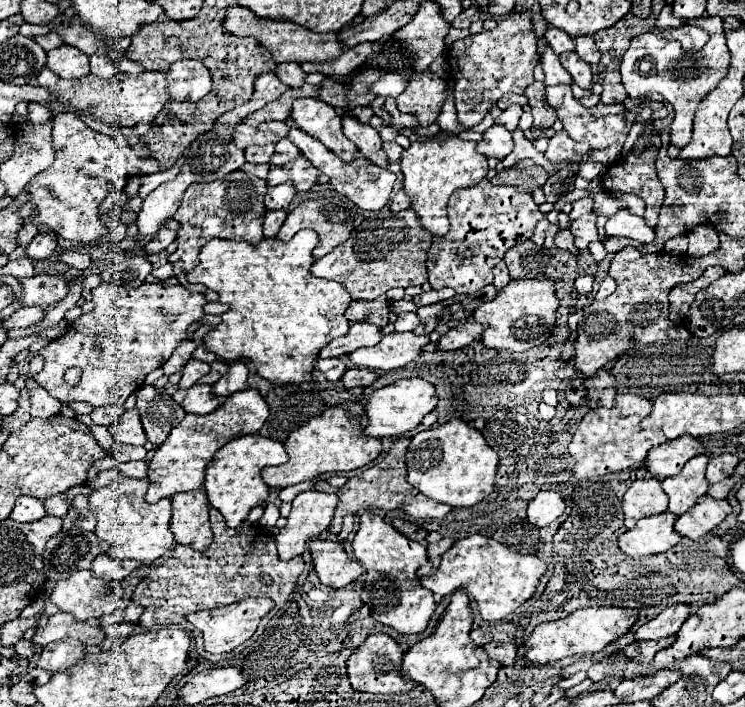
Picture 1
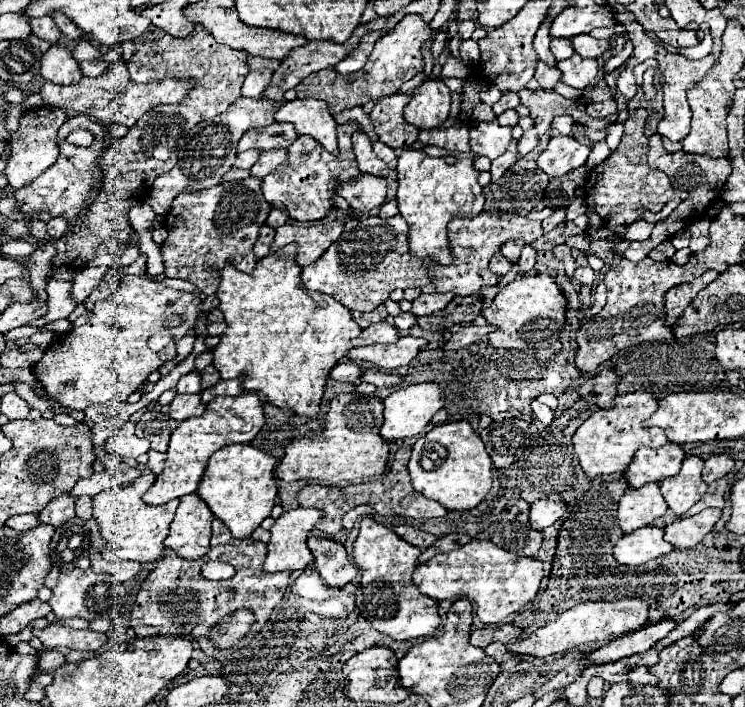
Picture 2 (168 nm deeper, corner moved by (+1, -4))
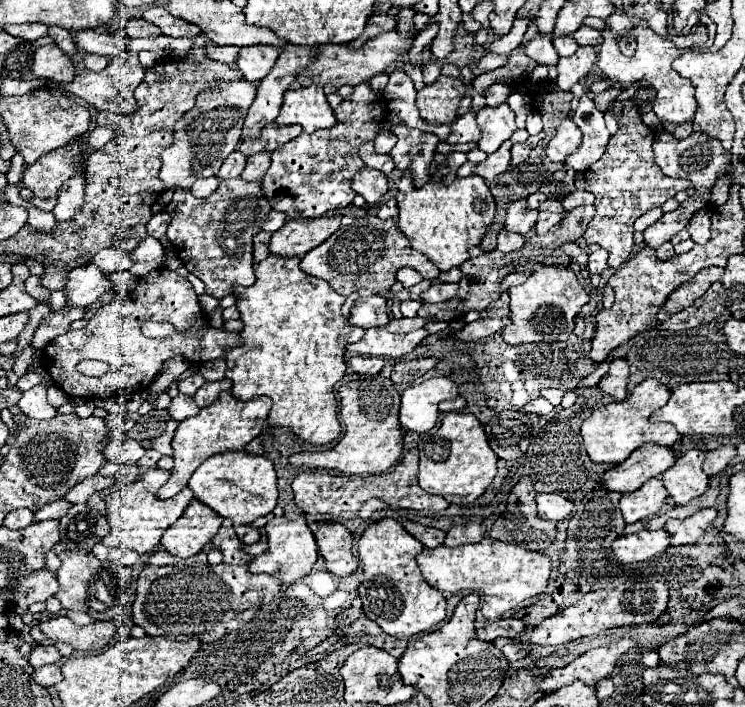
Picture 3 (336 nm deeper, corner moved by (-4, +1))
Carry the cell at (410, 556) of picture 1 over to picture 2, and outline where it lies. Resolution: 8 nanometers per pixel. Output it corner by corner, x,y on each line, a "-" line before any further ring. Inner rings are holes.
364,517
360,521
360,535
352,551
354,563
362,575
356,589
356,607
376,631
396,641
434,635
440,625
438,601
422,595
410,579
420,553
422,551
418,547
406,543
390,527
376,523
372,517

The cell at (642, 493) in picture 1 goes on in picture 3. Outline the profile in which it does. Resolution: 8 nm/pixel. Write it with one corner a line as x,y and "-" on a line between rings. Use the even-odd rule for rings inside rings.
659,478
647,480
639,490
623,494
621,512
627,524
655,516
665,506
667,490

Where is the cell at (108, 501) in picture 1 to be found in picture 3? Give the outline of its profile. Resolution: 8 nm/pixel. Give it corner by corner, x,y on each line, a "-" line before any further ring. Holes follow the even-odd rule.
151,468
145,474
141,474
137,482
129,484
129,486
123,486
121,490
109,494
109,498
107,498
107,520
109,520
111,532
103,540
105,546
135,550
137,554
147,554
155,546
159,546
159,540
161,540
163,532
169,526
175,524
175,520
183,514
185,506
193,498
193,492
191,492
189,486
185,490
181,490
177,496
169,498
169,500
155,498
155,492
167,482
167,478
169,478
167,470

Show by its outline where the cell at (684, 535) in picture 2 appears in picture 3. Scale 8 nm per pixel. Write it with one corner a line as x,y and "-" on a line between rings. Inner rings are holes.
705,508
685,520
667,520
665,530
671,534
673,546
695,544
715,518
717,518
717,508

